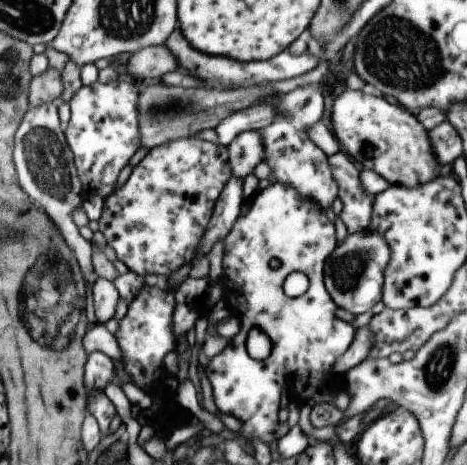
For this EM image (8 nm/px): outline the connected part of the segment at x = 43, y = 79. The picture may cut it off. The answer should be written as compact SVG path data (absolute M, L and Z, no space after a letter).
M47 67L44 72L34 76L27 84L27 104L36 107L40 104L56 102L63 92L61 73Z

